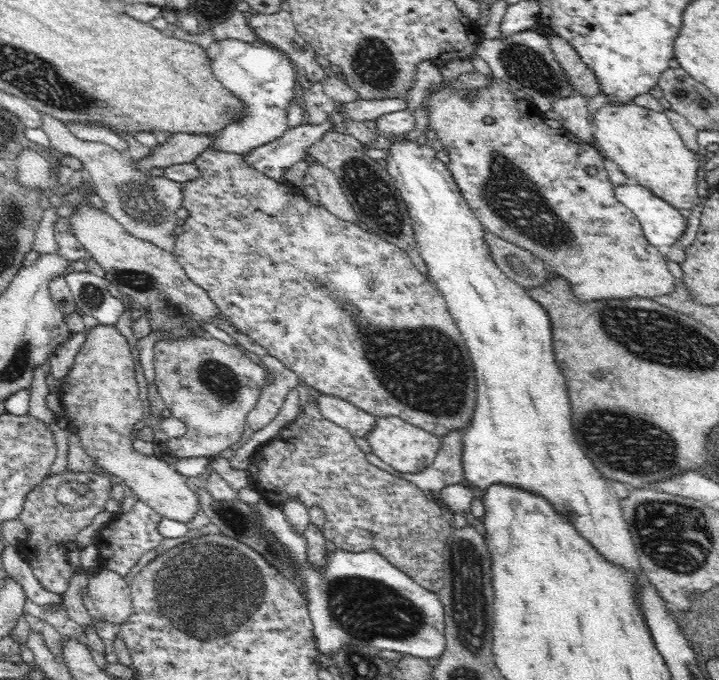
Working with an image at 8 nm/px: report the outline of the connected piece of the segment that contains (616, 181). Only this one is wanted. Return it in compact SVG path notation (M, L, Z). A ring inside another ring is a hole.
M603 157L602 163L604 163L604 169L608 173L610 181L612 181L612 189L614 189L614 195L616 198L628 207L640 225L644 229L644 237L650 241L650 244L654 246L676 246L686 230L686 218L680 213L679 209L675 209L672 205L668 204L662 198L657 197L646 187L640 185L627 185L625 174L620 170L620 166L616 164L609 157Z

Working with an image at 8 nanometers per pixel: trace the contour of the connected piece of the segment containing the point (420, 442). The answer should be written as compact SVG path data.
M397 416L376 417L376 426L366 434L365 438L371 446L371 452L399 473L420 473L431 466L442 441L440 436L422 430Z

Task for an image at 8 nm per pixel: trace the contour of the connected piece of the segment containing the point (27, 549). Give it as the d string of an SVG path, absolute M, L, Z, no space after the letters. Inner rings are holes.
M86 471L86 472L61 472L59 475L52 474L42 483L32 488L26 494L24 506L19 519L25 524L25 527L30 531L29 537L20 542L20 552L23 558L28 562L28 565L34 573L34 577L40 581L40 584L46 590L53 592L55 595L63 596L68 592L68 586L81 583L81 580L76 578L71 584L72 574L76 572L76 567L68 563L68 556L65 553L64 543L66 540L73 539L75 534L80 532L84 526L88 526L92 522L92 514L86 512L82 516L86 518L72 518L76 516L74 511L70 511L68 504L62 504L58 501L58 492L56 491L61 484L69 483L72 492L74 490L84 490L84 492L92 492L92 494L100 494L100 512L102 512L102 500L106 500L106 492L110 492L110 480L106 474L102 472Z

